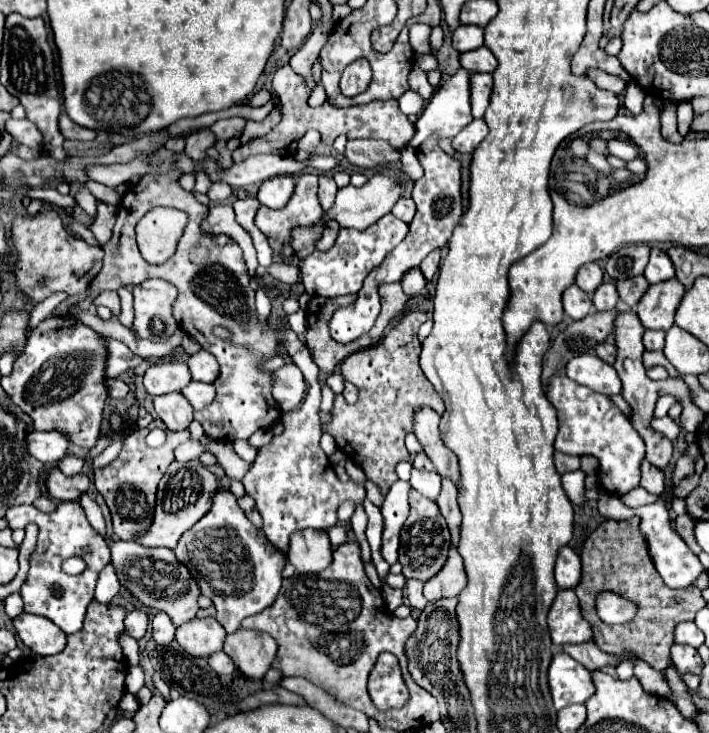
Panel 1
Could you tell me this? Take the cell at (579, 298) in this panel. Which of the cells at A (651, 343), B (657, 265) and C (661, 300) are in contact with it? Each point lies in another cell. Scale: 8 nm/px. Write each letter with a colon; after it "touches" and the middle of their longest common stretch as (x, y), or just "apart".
A: apart
B: apart
C: apart

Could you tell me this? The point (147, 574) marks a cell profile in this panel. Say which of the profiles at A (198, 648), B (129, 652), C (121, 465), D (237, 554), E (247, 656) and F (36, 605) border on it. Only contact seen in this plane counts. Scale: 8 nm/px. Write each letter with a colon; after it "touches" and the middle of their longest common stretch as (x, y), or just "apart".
A: touches (186, 622)
B: apart
C: touches (128, 540)
D: touches (189, 570)
E: apart
F: touches (108, 553)

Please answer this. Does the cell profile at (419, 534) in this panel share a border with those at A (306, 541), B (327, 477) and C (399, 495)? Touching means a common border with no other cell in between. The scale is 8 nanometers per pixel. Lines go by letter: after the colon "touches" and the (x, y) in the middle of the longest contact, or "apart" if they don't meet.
A: apart
B: apart
C: touches (408, 506)

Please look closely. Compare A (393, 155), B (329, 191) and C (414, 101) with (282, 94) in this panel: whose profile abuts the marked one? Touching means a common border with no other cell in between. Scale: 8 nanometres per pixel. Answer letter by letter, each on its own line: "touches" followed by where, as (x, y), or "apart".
A: touches (378, 139)
B: apart
C: touches (401, 109)

